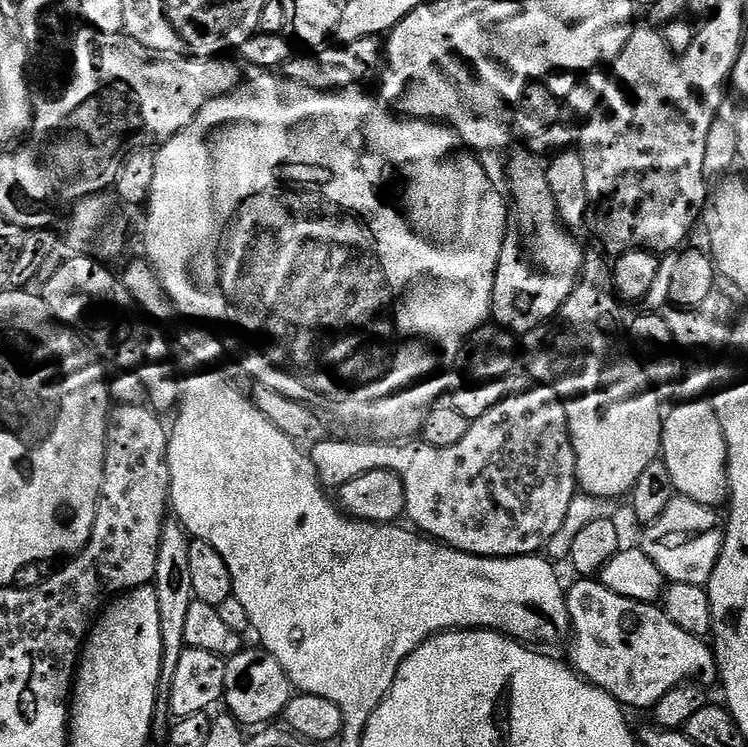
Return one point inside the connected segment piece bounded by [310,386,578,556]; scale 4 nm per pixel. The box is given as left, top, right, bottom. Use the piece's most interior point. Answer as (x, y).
(505, 489)

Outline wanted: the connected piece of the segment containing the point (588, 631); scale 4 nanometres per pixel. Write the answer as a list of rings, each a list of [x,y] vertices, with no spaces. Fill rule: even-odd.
[[[580,578],[575,582],[577,584],[573,588],[569,587],[566,592],[572,623],[572,645],[568,648],[567,659],[571,667],[588,683],[606,690],[606,694],[613,696],[625,709],[655,709],[657,702],[678,685],[695,681],[697,678],[704,681],[712,676],[713,679],[717,675],[713,649],[701,637],[686,634],[682,626],[674,626],[663,607],[622,598],[622,594],[614,594],[596,578]]]

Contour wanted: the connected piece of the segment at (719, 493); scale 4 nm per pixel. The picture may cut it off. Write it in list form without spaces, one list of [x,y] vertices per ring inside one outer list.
[[[704,398],[684,400],[677,408],[667,409],[660,450],[679,495],[707,508],[719,509],[727,505],[728,447],[711,402]]]

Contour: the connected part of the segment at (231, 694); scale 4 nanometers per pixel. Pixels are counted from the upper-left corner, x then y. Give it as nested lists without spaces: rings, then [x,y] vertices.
[[[259,646],[253,648],[245,647],[237,656],[229,656],[226,660],[226,686],[224,687],[224,698],[222,701],[227,715],[233,716],[241,726],[248,724],[260,724],[256,726],[268,726],[273,723],[275,718],[283,717],[286,706],[291,702],[294,689],[286,670],[278,663],[278,658],[274,658],[269,652],[265,652]]]

